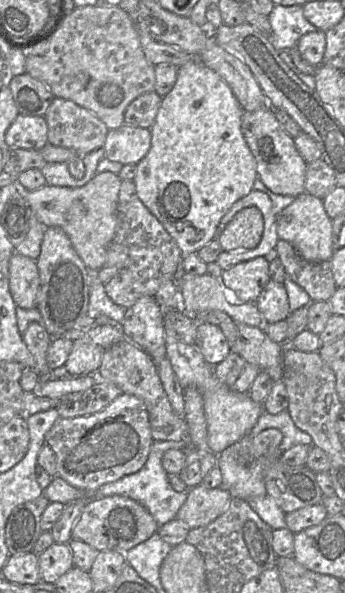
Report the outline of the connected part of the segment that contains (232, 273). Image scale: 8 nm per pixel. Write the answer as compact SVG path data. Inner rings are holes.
M260 256L223 270L221 276L216 278L230 303L240 305L256 302L271 280L269 266L266 257Z

